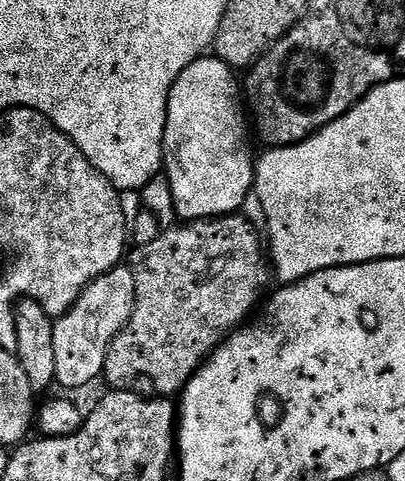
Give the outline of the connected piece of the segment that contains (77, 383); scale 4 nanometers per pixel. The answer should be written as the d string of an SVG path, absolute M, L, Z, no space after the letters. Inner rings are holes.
M125 264L117 265L112 271L100 275L76 299L76 303L62 317L54 322L54 338L52 344L56 347L56 382L66 389L82 389L94 380L101 378L106 372L108 351L116 339L116 335L130 321L130 316L136 303L136 279L133 269Z

